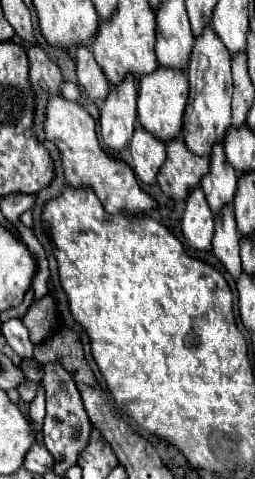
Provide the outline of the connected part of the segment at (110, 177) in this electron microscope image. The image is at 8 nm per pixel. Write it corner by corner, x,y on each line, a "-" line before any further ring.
51,97
49,105
47,105
45,135
61,151
65,177
67,177
69,185
77,187
77,189
79,187
93,187
97,197
103,203
103,209
109,215
117,215
117,213
145,215
145,213
149,213
151,209
157,207
155,199
141,189
133,169
125,161
115,159
115,157
111,157
103,151
103,147
97,141
95,121
81,105
71,103
65,97

